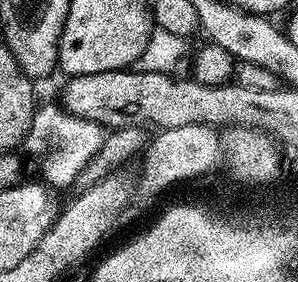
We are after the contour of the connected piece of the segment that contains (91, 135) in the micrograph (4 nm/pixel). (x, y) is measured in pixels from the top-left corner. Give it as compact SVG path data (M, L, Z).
M54 102L53 104L41 103L32 119L26 148L44 156L43 183L53 189L62 188L66 184L70 186L75 183L76 176L82 171L83 166L102 146L105 135L105 129L95 124L93 120L80 120L77 116L65 112L63 107Z

